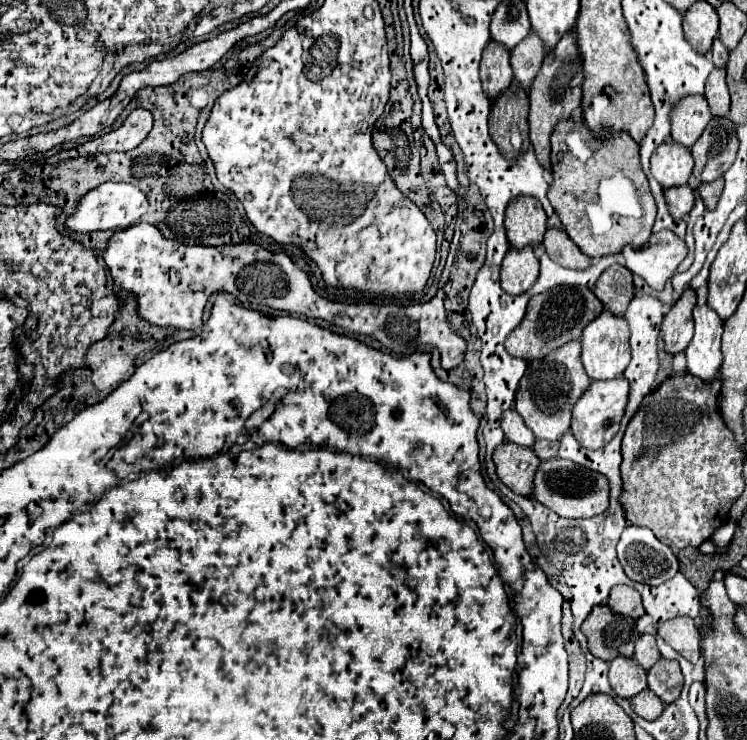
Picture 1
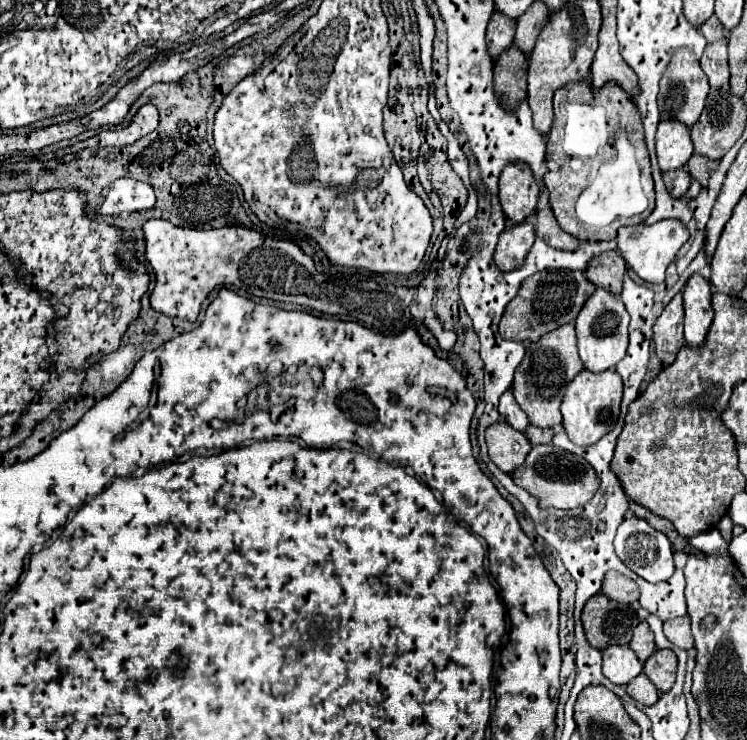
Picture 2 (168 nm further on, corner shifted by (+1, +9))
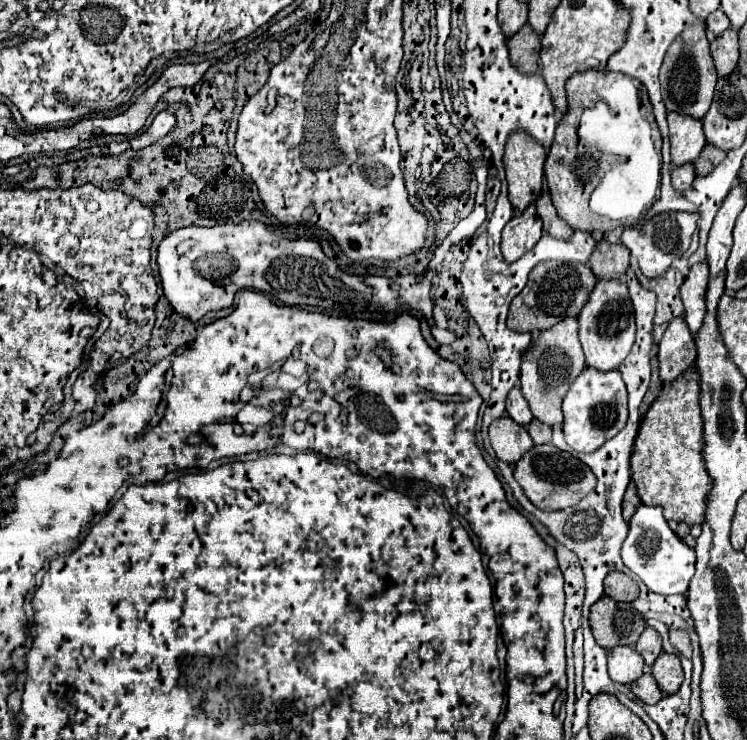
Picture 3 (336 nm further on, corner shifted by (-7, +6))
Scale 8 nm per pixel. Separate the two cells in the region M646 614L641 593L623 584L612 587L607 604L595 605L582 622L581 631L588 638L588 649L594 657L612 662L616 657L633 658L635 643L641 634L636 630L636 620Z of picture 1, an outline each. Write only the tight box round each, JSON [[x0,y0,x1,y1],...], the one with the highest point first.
[[607,584,646,620],[581,604,641,662]]

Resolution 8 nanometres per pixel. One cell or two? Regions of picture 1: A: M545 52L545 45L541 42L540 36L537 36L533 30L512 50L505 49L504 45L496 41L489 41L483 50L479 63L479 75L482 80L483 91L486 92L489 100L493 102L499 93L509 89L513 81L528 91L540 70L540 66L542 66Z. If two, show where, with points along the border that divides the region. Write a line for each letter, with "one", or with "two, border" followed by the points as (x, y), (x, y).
A: two, border (510, 50), (509, 65), (514, 80)

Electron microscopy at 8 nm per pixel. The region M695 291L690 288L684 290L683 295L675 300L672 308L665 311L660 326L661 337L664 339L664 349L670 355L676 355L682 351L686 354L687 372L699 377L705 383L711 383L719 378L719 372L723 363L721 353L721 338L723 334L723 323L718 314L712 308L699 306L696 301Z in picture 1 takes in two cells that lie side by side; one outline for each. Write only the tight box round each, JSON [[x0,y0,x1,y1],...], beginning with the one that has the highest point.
[[660,288,697,356],[684,304,723,383]]

